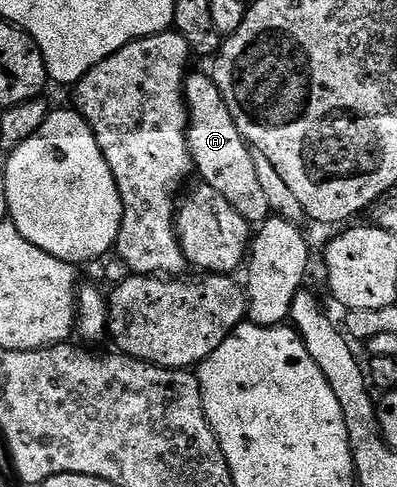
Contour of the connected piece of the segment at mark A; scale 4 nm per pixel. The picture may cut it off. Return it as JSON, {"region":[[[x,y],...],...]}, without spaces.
{"region":[[[190,72],[185,78],[185,103],[189,107],[189,150],[193,156],[196,172],[201,173],[204,184],[215,187],[243,219],[251,223],[266,221],[271,216],[267,198],[263,196],[263,187],[259,175],[255,175],[255,163],[251,147],[243,139],[231,111],[208,72]]]}

